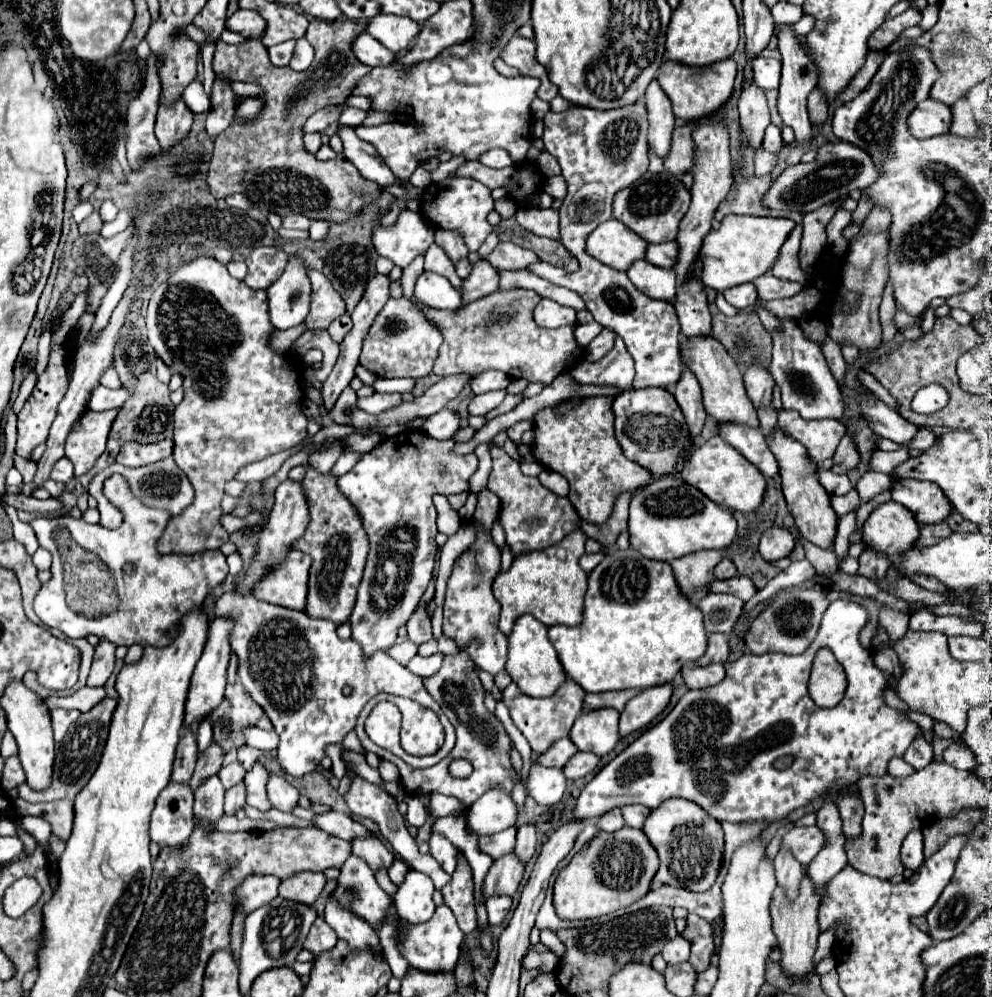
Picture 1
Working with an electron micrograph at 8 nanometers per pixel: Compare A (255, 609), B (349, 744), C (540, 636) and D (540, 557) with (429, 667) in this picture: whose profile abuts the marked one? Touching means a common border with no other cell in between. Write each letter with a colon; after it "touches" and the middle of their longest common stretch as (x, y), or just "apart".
A: touches (413, 672)
B: apart
C: apart
D: apart

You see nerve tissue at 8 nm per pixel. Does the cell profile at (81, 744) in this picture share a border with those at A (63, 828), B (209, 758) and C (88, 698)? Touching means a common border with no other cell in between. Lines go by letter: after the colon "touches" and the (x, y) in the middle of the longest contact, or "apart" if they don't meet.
A: touches (44, 802)
B: apart
C: touches (95, 704)

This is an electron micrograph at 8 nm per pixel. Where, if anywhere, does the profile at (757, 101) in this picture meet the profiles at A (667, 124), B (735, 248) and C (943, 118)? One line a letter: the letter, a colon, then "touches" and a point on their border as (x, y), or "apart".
A: apart
B: apart
C: apart

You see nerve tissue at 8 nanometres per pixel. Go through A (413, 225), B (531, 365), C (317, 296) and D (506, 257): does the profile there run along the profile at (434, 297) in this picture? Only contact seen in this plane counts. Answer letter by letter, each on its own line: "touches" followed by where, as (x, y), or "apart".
A: apart
B: touches (436, 308)
C: apart
D: apart

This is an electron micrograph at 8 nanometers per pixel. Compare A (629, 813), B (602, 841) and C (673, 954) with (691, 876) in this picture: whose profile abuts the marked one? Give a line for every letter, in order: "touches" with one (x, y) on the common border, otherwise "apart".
A: touches (646, 819)
B: touches (655, 851)
C: apart

